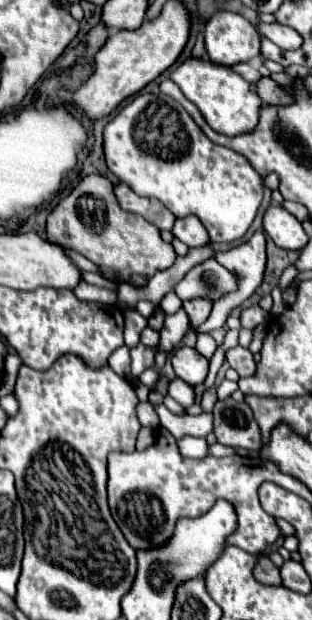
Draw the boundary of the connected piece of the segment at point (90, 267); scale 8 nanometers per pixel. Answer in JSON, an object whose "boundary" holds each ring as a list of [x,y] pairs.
{"boundary":[[[64,248],[66,254],[68,254],[68,257],[78,266],[79,268],[86,270],[86,271],[91,271],[91,272],[96,272],[100,274],[99,268],[97,265],[93,264],[90,260],[82,256],[81,254],[77,253],[74,250],[70,250],[67,248]]]}

